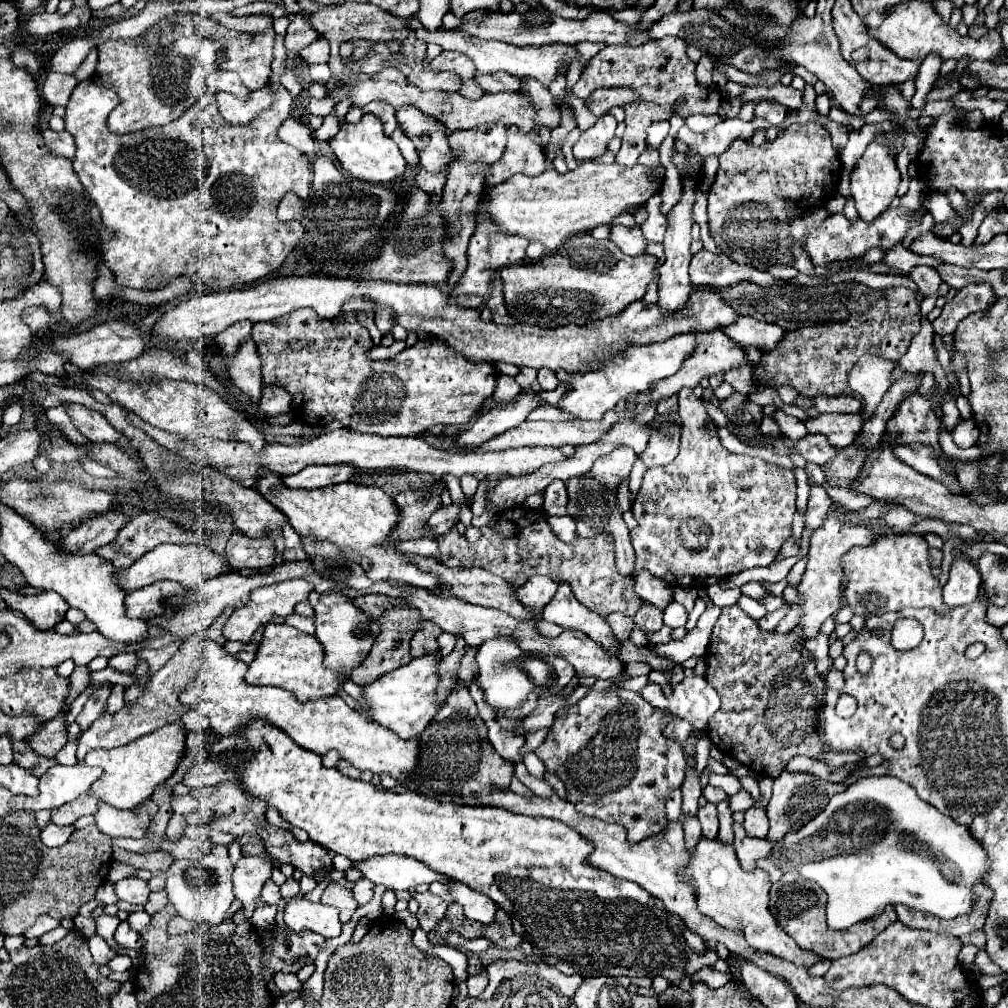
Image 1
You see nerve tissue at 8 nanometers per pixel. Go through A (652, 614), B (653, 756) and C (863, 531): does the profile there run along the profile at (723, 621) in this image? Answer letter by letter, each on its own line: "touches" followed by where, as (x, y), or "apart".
A: apart
B: apart
C: touches (800, 632)

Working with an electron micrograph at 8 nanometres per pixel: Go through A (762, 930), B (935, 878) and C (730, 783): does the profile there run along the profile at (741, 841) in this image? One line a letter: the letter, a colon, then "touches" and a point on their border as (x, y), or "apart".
A: touches (739, 861)
B: touches (772, 849)
C: apart

